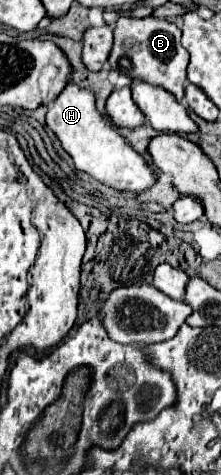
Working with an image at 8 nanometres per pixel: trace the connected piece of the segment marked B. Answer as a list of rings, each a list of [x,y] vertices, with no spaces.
[[[119,17],[113,31],[113,49],[109,55],[109,65],[121,75],[133,79],[139,77],[149,81],[151,85],[163,87],[177,101],[181,101],[185,95],[189,53],[181,45],[181,29],[167,19]]]

